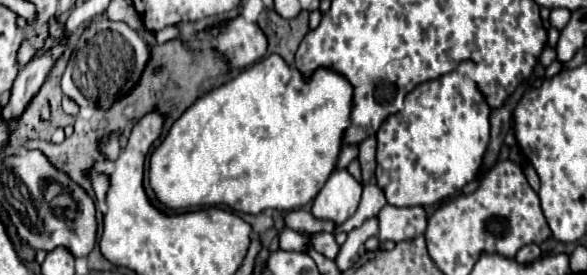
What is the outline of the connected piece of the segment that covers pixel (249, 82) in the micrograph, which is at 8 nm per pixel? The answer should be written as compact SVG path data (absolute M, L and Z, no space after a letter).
M273 53L273 55L253 63L251 67L243 69L237 77L233 77L225 85L221 85L221 87L209 91L207 95L203 95L201 99L197 99L173 123L169 135L163 139L163 143L151 155L149 183L151 183L157 199L171 209L187 209L187 207L201 207L201 205L229 205L235 211L253 213L253 215L259 213L259 211L265 211L265 209L277 209L277 211L301 209L303 205L311 203L317 197L317 193L321 191L325 181L335 171L337 159L339 159L339 153L341 153L341 147L343 147L343 133L347 131L347 127L351 123L351 109L353 109L353 85L341 73L337 73L329 67L319 67L319 69L315 69L315 73L309 79L305 79L301 75L301 71L297 71L295 67L289 67L279 55Z

